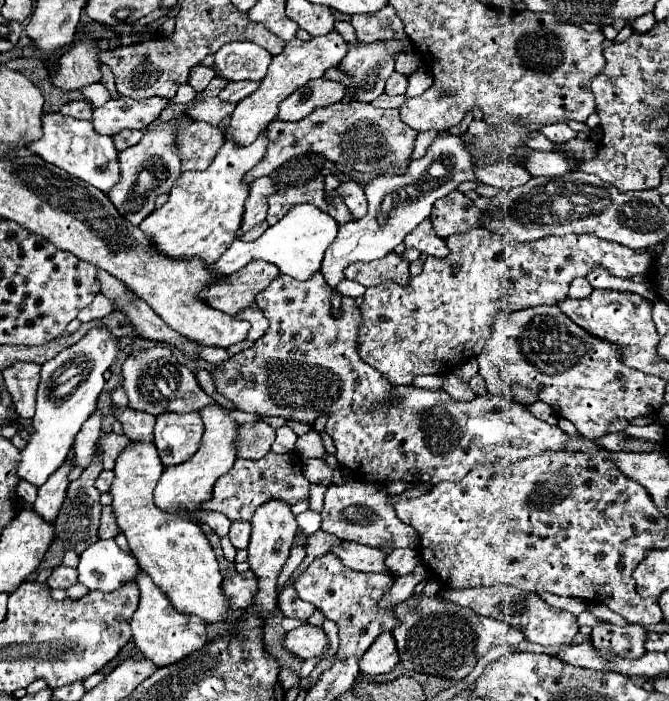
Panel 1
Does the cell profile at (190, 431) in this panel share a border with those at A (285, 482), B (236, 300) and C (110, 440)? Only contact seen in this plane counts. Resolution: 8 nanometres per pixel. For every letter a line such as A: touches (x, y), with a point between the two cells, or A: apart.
A: apart
B: apart
C: apart

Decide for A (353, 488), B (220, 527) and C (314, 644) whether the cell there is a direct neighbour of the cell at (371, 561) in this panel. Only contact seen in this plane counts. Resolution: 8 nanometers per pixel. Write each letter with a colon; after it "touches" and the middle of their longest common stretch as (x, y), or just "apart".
A: touches (361, 543)
B: apart
C: apart

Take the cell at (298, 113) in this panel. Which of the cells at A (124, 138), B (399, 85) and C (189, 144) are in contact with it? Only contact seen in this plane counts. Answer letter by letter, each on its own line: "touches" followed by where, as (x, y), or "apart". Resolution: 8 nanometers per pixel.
A: apart
B: apart
C: apart

